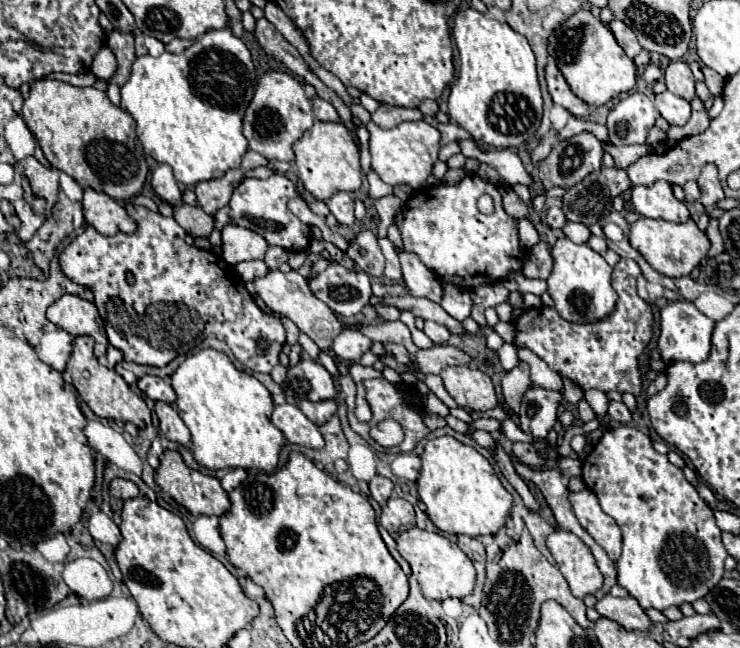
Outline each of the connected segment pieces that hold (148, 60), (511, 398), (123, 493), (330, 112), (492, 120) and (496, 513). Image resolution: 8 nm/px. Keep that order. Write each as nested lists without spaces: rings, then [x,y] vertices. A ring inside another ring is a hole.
[[[208,30],[200,40],[194,40],[190,48],[182,54],[162,52],[160,56],[144,54],[134,60],[130,80],[122,86],[120,106],[130,112],[136,120],[136,136],[148,156],[156,162],[166,162],[172,166],[178,182],[192,186],[202,180],[212,180],[224,176],[228,170],[238,168],[244,152],[248,150],[248,140],[242,134],[242,116],[248,100],[254,96],[256,66],[252,62],[250,50],[232,30]]]
[[[522,364],[522,368],[514,368],[510,372],[506,372],[506,376],[502,378],[502,394],[506,400],[506,406],[518,416],[520,412],[520,400],[522,394],[528,390],[530,386],[530,368]]]
[[[122,478],[112,480],[112,484],[110,484],[110,504],[112,504],[114,512],[120,512],[122,504],[128,498],[134,498],[134,496],[138,496],[138,488],[136,488],[134,482],[122,480]]]
[[[318,96],[312,100],[312,108],[314,108],[316,120],[322,120],[322,122],[338,122],[340,120],[336,116],[336,110],[332,108],[332,104],[328,104],[326,100],[320,100]]]
[[[474,8],[454,16],[454,42],[460,52],[460,76],[448,98],[450,118],[470,132],[472,140],[494,148],[518,148],[532,138],[542,120],[542,94],[534,52],[508,24],[490,20]]]
[[[440,436],[426,442],[422,454],[422,470],[418,478],[418,494],[426,504],[426,514],[434,526],[448,534],[496,534],[508,518],[512,496],[502,486],[490,462],[472,446],[452,436]]]

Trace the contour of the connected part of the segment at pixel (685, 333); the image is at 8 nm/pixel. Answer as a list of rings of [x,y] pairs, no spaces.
[[[678,300],[670,302],[662,308],[660,312],[662,322],[660,322],[660,338],[658,338],[658,348],[662,352],[664,364],[674,364],[674,362],[704,362],[710,356],[710,336],[714,330],[714,320],[704,316],[692,302]]]

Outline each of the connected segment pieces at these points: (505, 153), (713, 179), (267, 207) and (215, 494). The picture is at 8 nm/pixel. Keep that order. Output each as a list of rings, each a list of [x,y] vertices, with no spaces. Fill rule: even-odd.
[[[460,140],[462,154],[468,158],[478,158],[484,164],[492,166],[504,180],[504,184],[514,186],[514,184],[524,184],[532,186],[532,176],[524,170],[524,164],[512,150],[490,150],[490,152],[480,152],[472,140]],[[466,148],[466,150],[464,150]]]
[[[714,164],[704,166],[704,170],[700,174],[700,180],[698,180],[698,186],[700,186],[700,192],[702,192],[700,202],[704,204],[704,208],[712,208],[718,200],[724,198],[724,192],[722,192],[718,172],[716,172]]]
[[[272,174],[266,180],[248,178],[232,194],[230,222],[254,230],[268,242],[268,246],[280,246],[288,252],[304,252],[310,246],[312,234],[310,234],[310,226],[300,222],[300,218],[294,216],[286,206],[288,200],[294,196],[298,196],[298,192],[284,174]]]
[[[166,450],[164,456],[162,456],[162,462],[160,462],[160,468],[156,472],[156,484],[162,488],[164,494],[168,494],[170,498],[174,498],[180,506],[184,506],[192,516],[222,516],[224,512],[228,512],[230,508],[230,500],[228,500],[228,494],[224,492],[224,488],[220,486],[218,478],[214,476],[208,476],[208,474],[202,474],[198,470],[190,470],[180,452],[172,452],[172,450]]]

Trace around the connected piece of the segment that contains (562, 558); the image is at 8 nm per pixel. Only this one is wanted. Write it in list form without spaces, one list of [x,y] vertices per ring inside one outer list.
[[[556,528],[548,536],[546,546],[576,598],[594,594],[602,586],[602,574],[592,552],[576,534]]]

